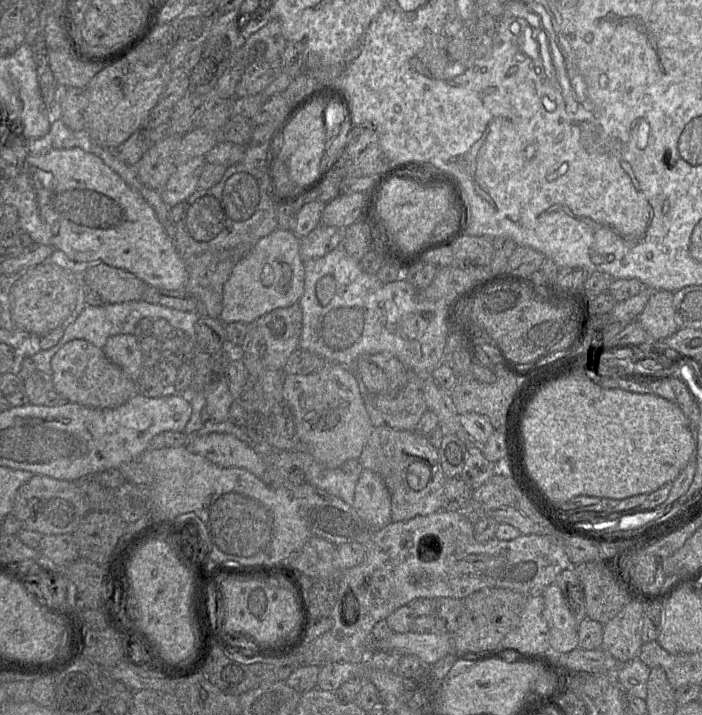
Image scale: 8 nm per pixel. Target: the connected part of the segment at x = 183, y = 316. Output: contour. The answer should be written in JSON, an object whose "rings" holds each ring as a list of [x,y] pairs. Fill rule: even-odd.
{"rings":[[[131,300],[121,303],[103,303],[102,305],[86,305],[82,312],[74,320],[70,320],[65,325],[65,331],[60,341],[49,349],[31,349],[31,357],[36,368],[46,375],[52,374],[51,359],[53,355],[68,341],[73,339],[85,339],[99,348],[103,348],[107,339],[116,334],[134,334],[134,328],[138,321],[142,318],[149,317],[151,319],[164,318],[173,329],[181,329],[185,331],[197,345],[196,323],[200,317],[198,312],[187,312],[178,309],[165,307],[158,304],[152,304],[140,300]]]}

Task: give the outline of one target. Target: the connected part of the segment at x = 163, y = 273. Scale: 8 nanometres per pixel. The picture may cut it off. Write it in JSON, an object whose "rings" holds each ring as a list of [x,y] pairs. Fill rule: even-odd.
{"rings":[[[81,147],[68,149],[43,148],[41,151],[32,152],[28,155],[24,164],[24,170],[32,179],[37,201],[40,207],[41,218],[47,225],[51,234],[51,245],[55,248],[58,253],[58,257],[62,260],[70,263],[72,266],[94,265],[99,264],[94,262],[103,262],[133,273],[147,285],[166,290],[184,289],[188,279],[188,272],[175,247],[173,239],[166,232],[152,206],[141,196],[139,192],[131,188],[118,173],[106,165],[102,159],[93,153],[83,150]]]}

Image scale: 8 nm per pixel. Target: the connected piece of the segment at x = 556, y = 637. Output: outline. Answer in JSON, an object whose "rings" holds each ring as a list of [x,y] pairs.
{"rings":[[[553,583],[542,592],[543,617],[549,628],[548,654],[565,655],[578,647],[578,621],[565,603],[559,586]]]}

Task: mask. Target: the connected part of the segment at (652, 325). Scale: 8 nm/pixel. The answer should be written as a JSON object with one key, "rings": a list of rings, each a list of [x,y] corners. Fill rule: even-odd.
{"rings":[[[653,291],[645,308],[636,319],[649,334],[650,339],[661,340],[676,333],[680,327],[676,322],[676,311],[673,304],[673,293],[670,291]]]}

